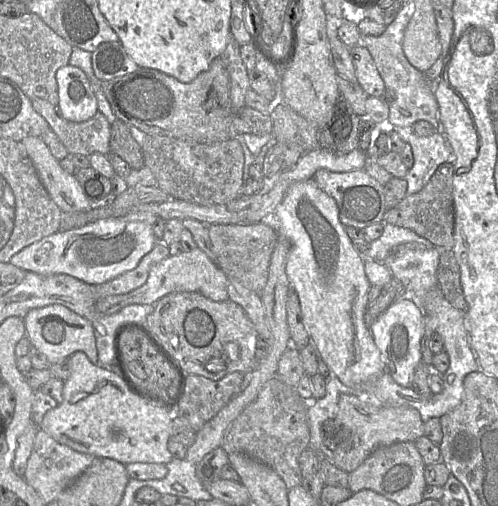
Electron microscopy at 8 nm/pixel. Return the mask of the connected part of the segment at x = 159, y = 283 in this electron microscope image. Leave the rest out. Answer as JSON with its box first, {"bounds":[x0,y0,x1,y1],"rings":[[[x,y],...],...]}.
{"bounds":[96,248,229,315],"rings":[[[197,248],[189,252],[182,251],[178,255],[170,255],[151,268],[144,285],[126,294],[101,298],[96,303],[96,309],[101,314],[111,315],[131,304],[154,305],[162,297],[174,292],[198,292],[215,302],[229,300],[226,275],[206,253]]]}

